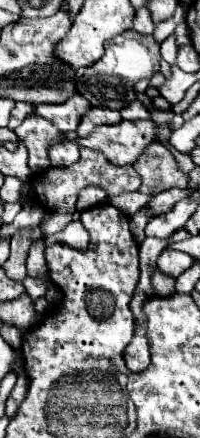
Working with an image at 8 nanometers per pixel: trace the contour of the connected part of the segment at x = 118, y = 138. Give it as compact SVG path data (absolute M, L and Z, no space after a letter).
M121 120L113 126L97 126L87 138L79 140L79 144L101 150L113 166L125 166L133 164L139 154L157 140L157 128L153 120Z

